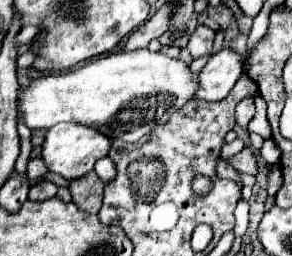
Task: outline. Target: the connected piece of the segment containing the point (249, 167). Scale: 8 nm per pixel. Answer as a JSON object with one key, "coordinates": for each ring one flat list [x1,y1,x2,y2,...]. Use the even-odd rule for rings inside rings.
{"coordinates":[[245,147,241,153,237,153,235,157,231,157,229,163,231,163,237,171,241,171,241,173,257,175,257,161,255,161,255,157,253,157,253,153,251,153,249,147]]}

